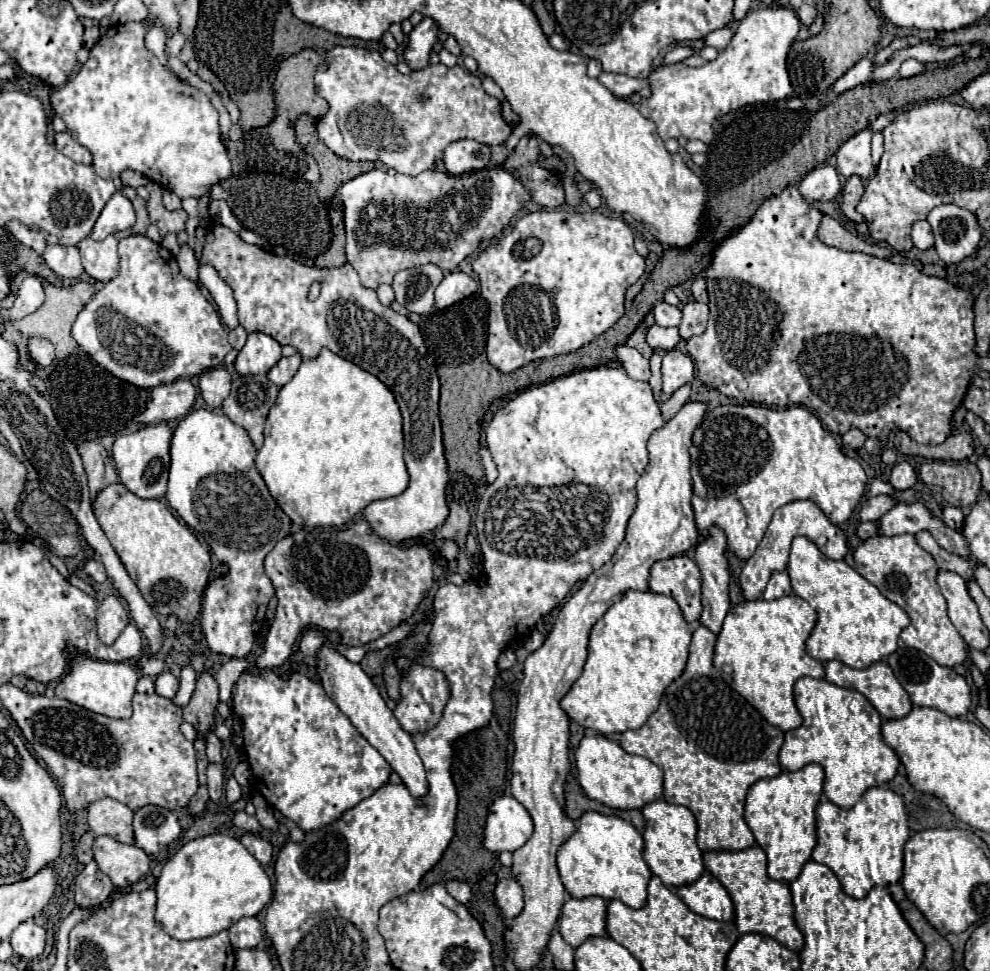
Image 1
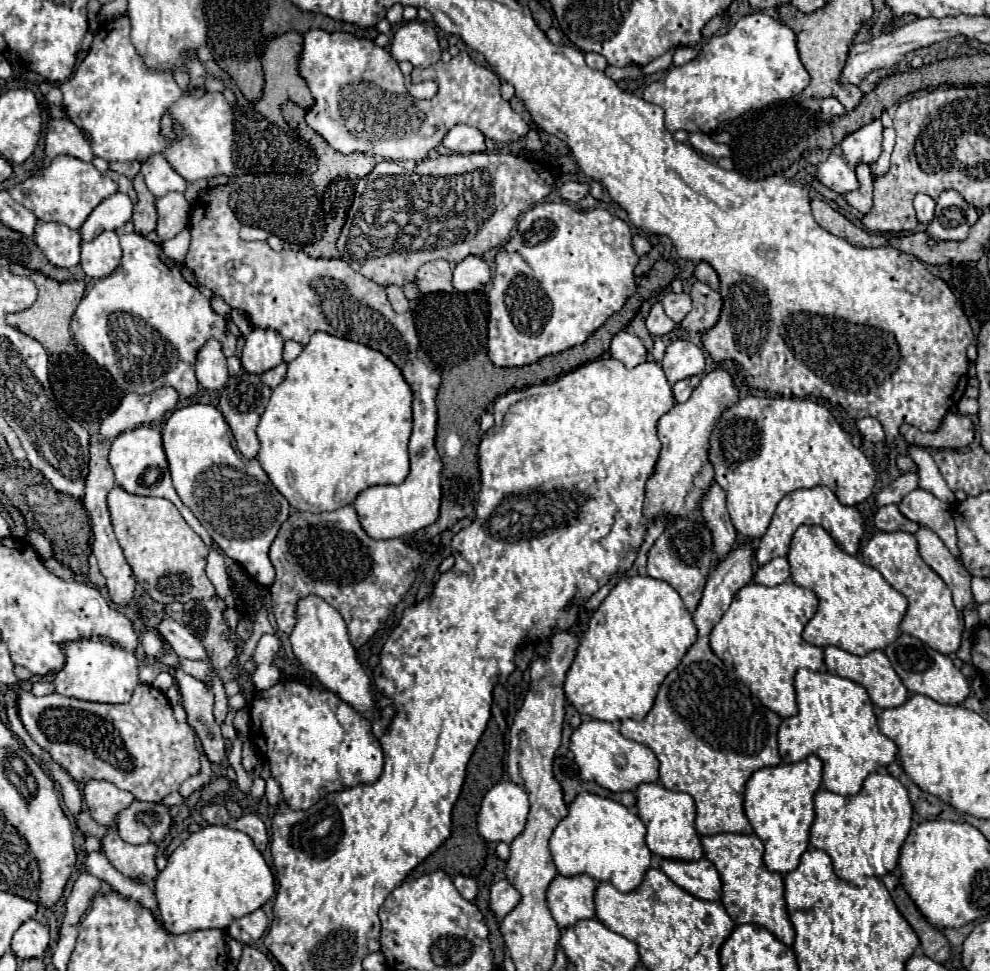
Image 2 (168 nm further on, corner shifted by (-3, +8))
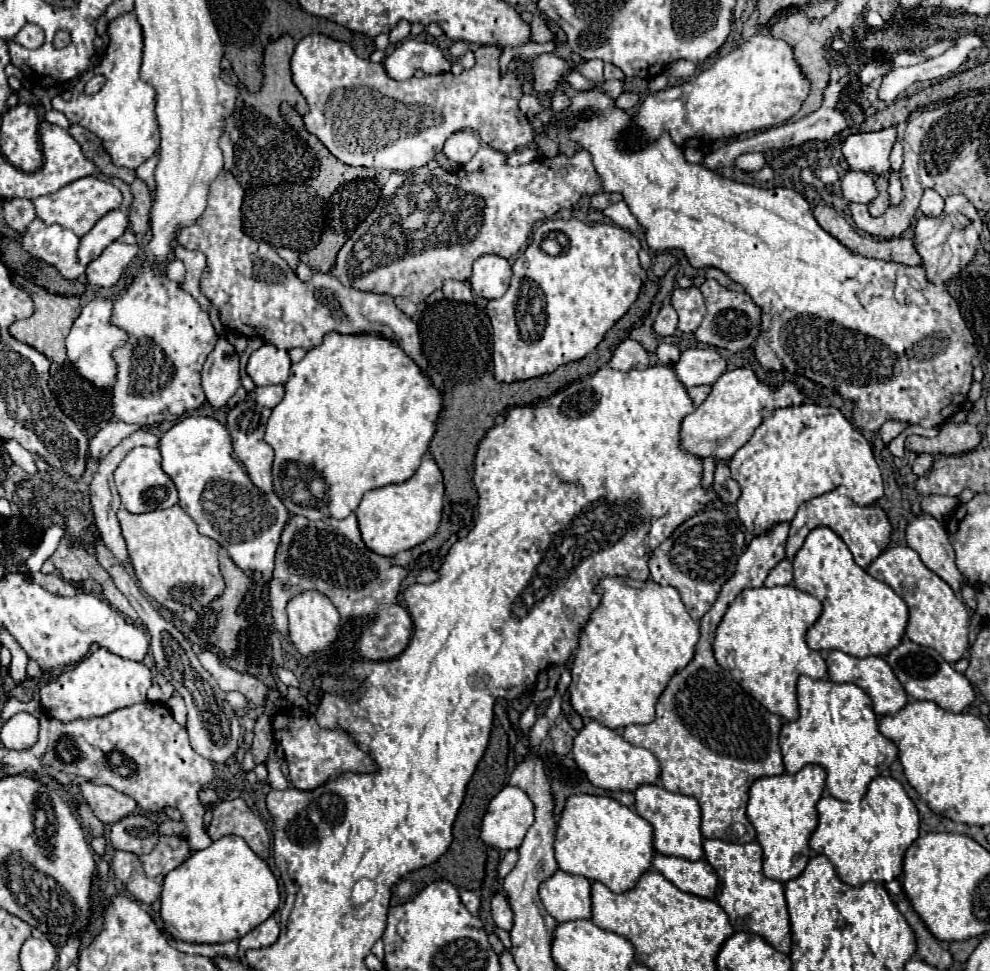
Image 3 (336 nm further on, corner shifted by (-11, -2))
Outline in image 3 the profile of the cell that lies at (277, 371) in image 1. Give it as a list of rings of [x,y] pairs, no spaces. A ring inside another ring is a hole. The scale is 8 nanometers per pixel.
[[[260,386],[254,390],[256,392],[256,402],[260,402],[262,406],[274,408],[282,398],[284,398],[284,386]]]

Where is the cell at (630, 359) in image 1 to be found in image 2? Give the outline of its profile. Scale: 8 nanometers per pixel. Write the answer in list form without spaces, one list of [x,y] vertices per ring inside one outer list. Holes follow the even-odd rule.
[[[626,330],[618,332],[610,342],[610,354],[612,358],[620,360],[626,368],[634,368],[642,362],[646,362],[646,348],[634,334],[628,334]]]

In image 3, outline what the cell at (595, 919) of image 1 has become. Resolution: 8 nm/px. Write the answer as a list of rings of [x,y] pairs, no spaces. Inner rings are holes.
[[[558,870],[540,884],[540,898],[552,918],[562,922],[592,918],[592,884],[584,876],[572,876]]]

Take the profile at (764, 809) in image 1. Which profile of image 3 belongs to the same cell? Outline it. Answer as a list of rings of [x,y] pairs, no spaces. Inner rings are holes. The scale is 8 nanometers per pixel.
[[[804,766],[796,774],[758,778],[750,788],[748,818],[756,830],[756,840],[764,850],[764,874],[778,882],[798,878],[810,860],[810,836],[818,826],[816,804],[822,798],[826,770]]]

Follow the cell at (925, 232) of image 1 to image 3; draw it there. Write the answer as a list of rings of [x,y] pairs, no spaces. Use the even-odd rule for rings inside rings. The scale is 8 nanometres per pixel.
[[[926,190],[920,202],[920,210],[924,216],[940,216],[944,210],[944,200],[934,190]]]

